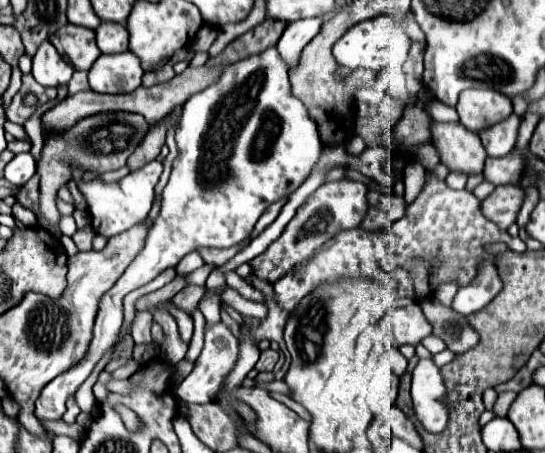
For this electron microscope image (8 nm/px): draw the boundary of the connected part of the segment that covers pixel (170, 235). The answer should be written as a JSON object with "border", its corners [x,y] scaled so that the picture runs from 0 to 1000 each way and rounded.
{"border":[[[494,104],[479,121],[461,121],[453,130],[442,130],[420,143],[394,188],[354,210],[336,232],[332,267],[328,267],[328,280],[321,285],[321,311],[325,311],[328,338],[317,355],[314,391],[295,435],[295,466],[270,514],[266,545],[255,554],[244,581],[229,594],[222,616],[189,651],[182,669],[174,726],[171,726],[171,753],[167,753],[160,792],[83,850],[79,872],[64,890],[68,925],[116,921],[116,912],[123,907],[119,898],[123,876],[138,868],[138,859],[160,837],[174,801],[215,751],[218,722],[226,709],[226,656],[233,647],[281,620],[295,598],[321,589],[347,554],[358,554],[361,545],[424,545],[424,541],[446,536],[464,510],[479,470],[501,444],[516,435],[530,435],[560,400],[571,369],[582,360],[589,342],[589,325],[593,325],[582,298],[582,272],[574,272],[574,263],[560,245],[560,232],[534,205],[527,143],[519,139],[505,104]]]}

